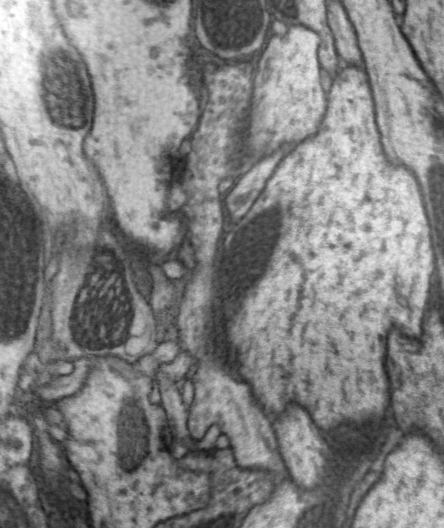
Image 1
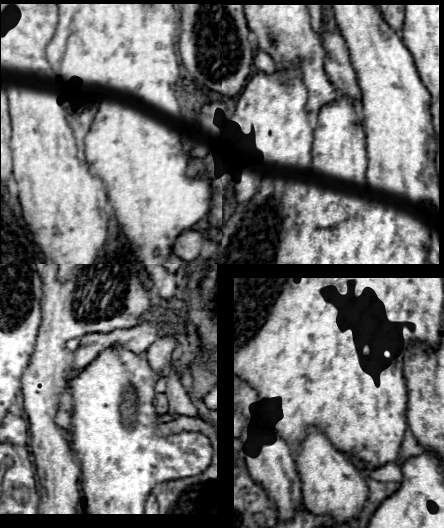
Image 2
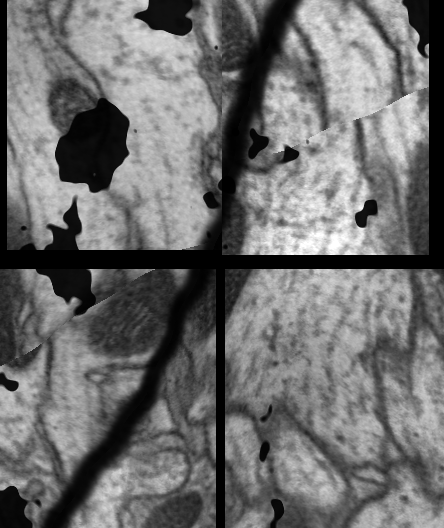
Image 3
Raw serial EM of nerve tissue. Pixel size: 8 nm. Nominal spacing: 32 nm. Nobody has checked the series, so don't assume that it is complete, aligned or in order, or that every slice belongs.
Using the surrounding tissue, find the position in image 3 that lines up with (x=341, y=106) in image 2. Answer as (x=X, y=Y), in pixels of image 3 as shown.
(x=288, y=66)

